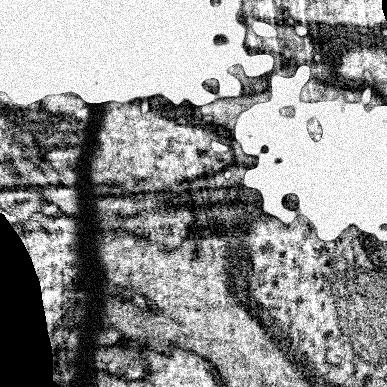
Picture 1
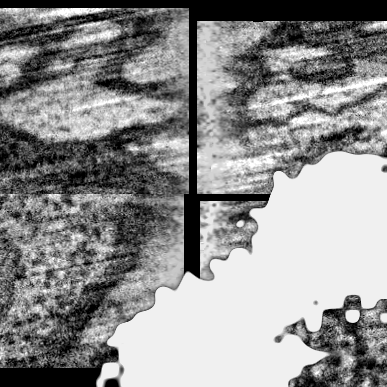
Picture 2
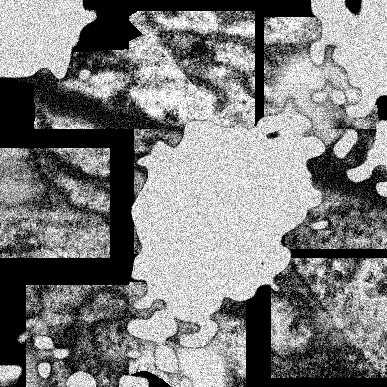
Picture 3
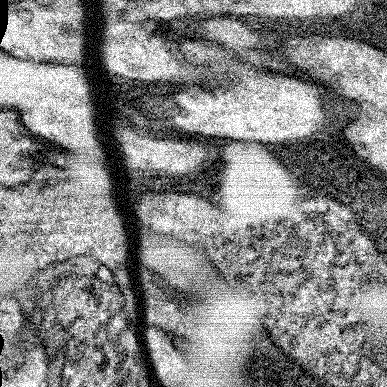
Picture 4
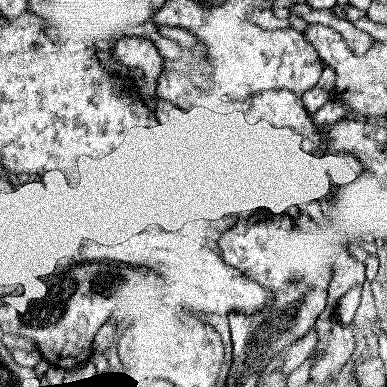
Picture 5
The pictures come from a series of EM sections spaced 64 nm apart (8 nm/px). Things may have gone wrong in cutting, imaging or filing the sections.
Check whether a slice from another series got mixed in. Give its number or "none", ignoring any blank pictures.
5

